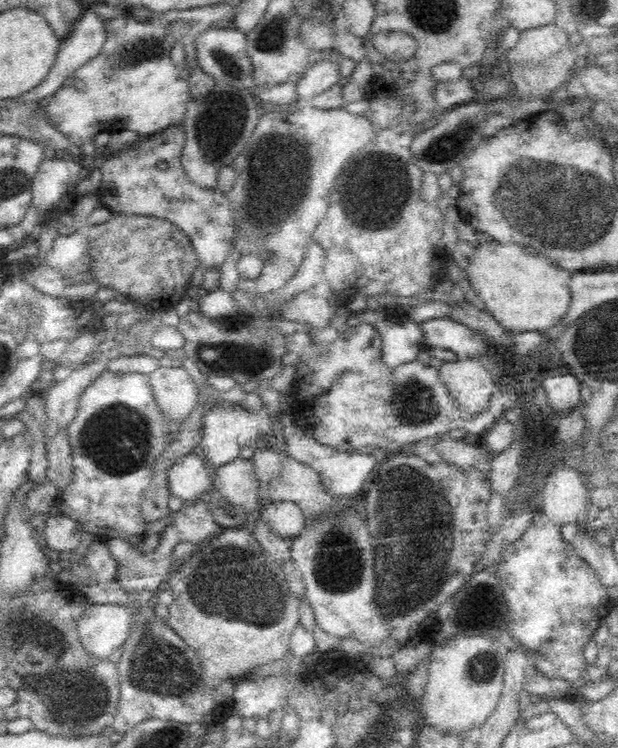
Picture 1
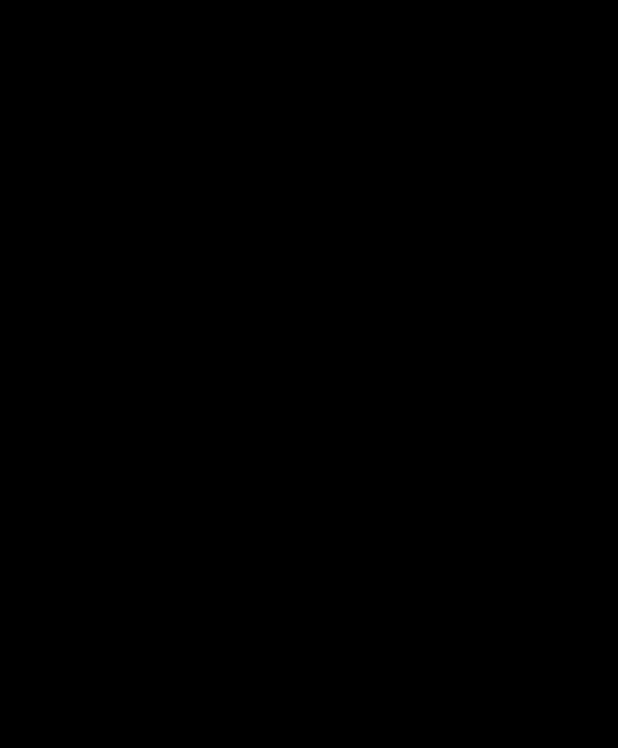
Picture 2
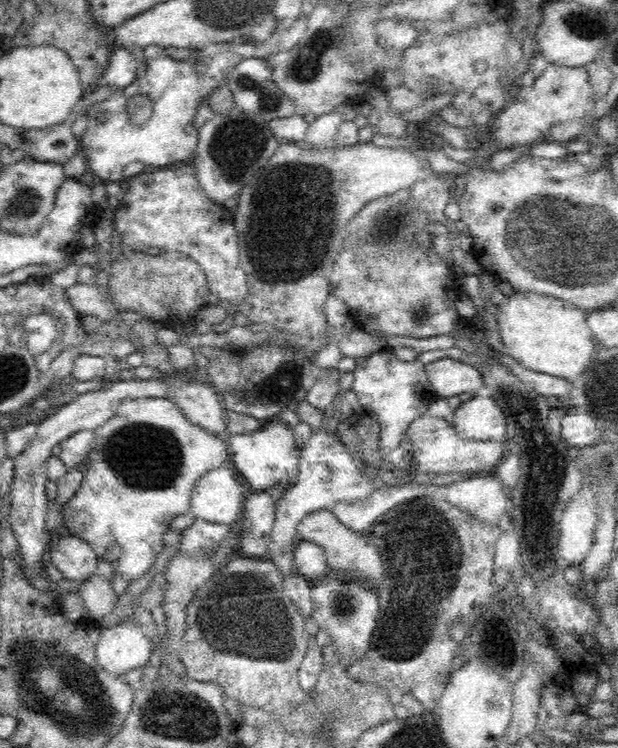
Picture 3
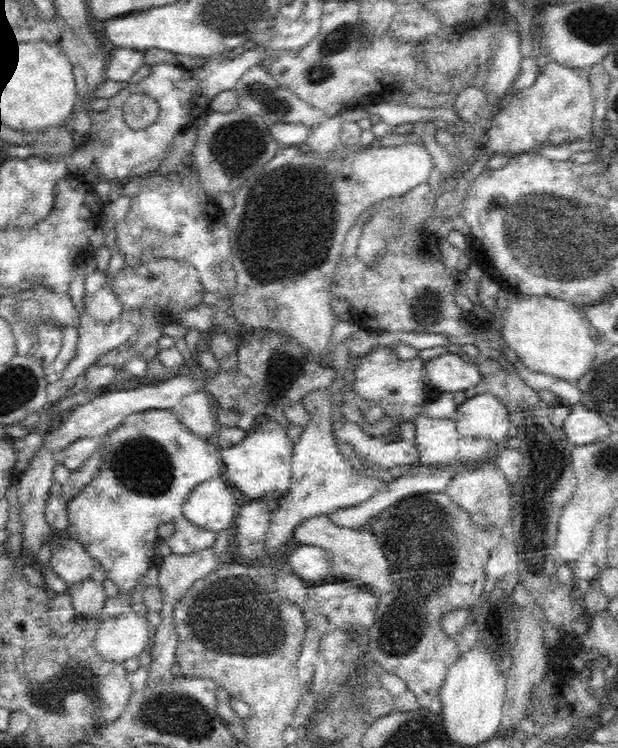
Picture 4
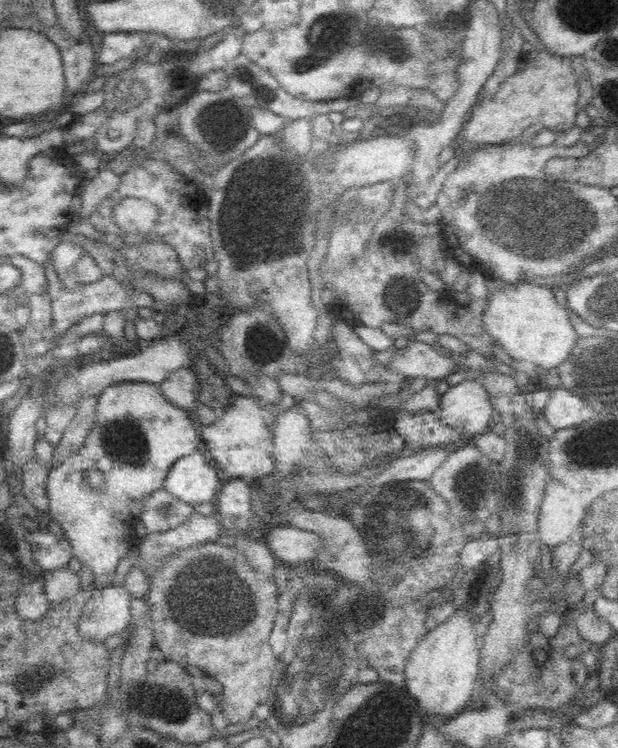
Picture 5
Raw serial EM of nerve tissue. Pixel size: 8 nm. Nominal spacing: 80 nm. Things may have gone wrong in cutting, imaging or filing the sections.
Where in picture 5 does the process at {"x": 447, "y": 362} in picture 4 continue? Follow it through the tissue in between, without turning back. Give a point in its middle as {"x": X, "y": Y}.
{"x": 420, "y": 360}

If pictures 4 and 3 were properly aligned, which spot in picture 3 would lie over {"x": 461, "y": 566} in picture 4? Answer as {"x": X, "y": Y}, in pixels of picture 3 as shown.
{"x": 463, "y": 569}

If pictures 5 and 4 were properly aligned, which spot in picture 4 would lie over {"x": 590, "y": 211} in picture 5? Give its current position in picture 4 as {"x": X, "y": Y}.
{"x": 613, "y": 227}

